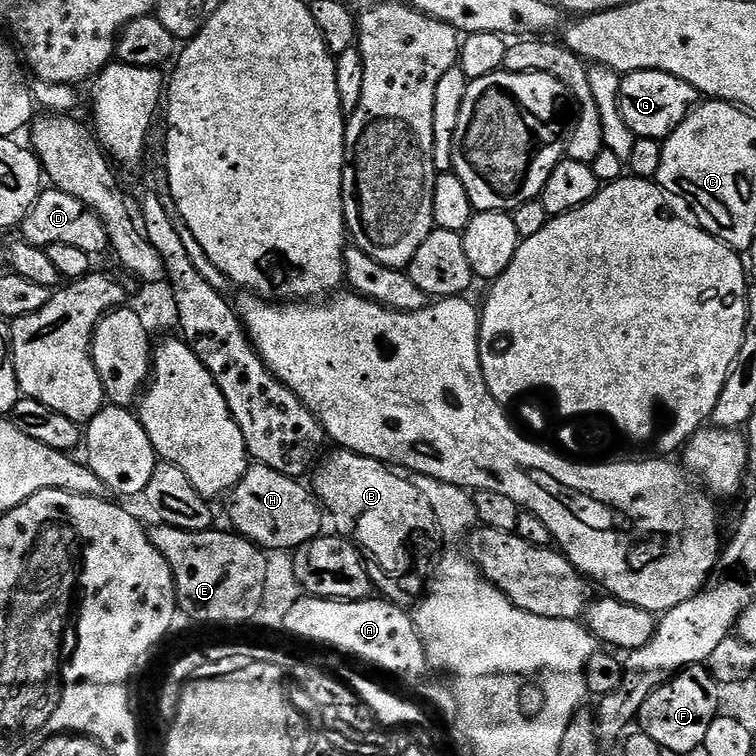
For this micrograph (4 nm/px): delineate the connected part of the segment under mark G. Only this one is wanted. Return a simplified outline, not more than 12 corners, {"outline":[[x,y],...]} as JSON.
{"outline":[[665,72],[620,81],[622,122],[663,141],[697,103]]}

